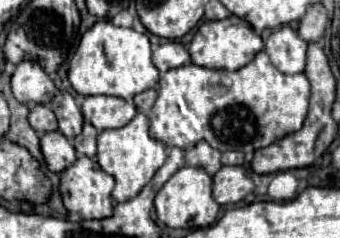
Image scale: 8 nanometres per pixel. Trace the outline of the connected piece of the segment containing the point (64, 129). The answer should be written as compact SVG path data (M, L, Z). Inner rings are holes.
M58 92L54 98L52 98L52 110L58 118L58 128L60 132L72 140L74 136L78 136L82 132L82 112L80 108L76 106L74 98L68 94L68 92Z

